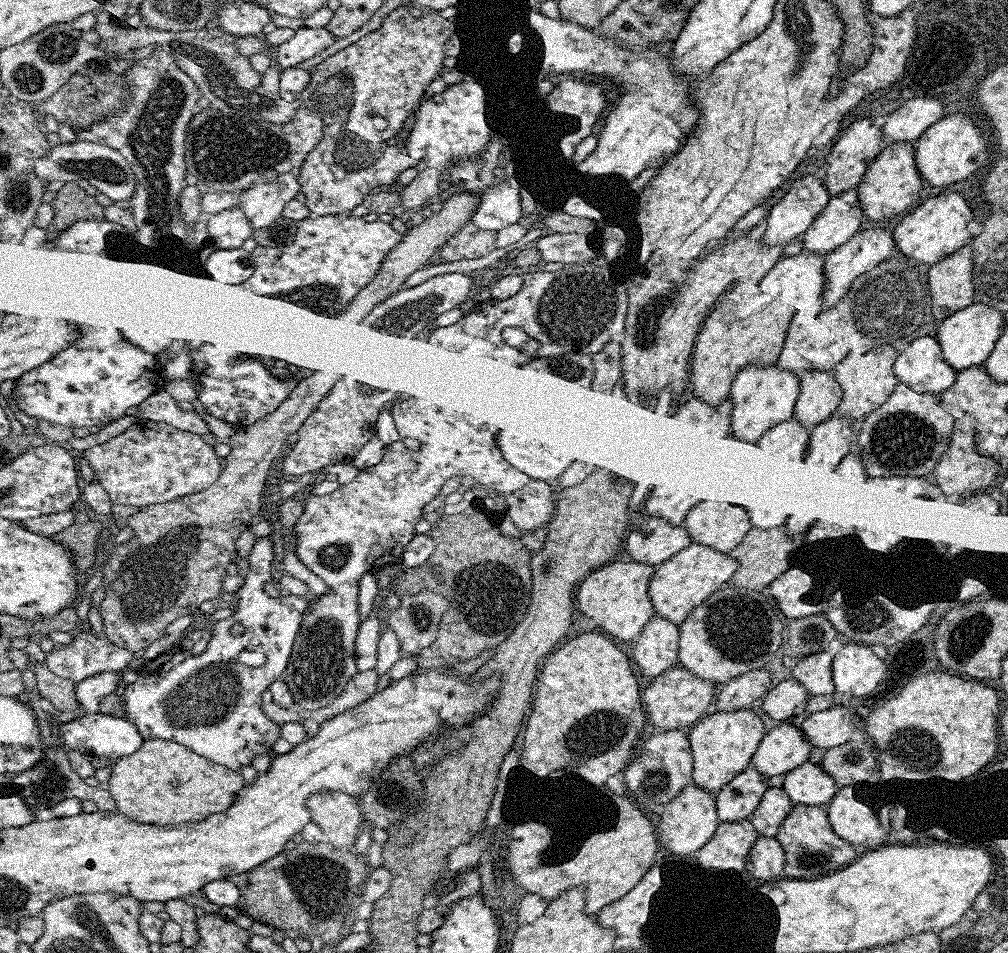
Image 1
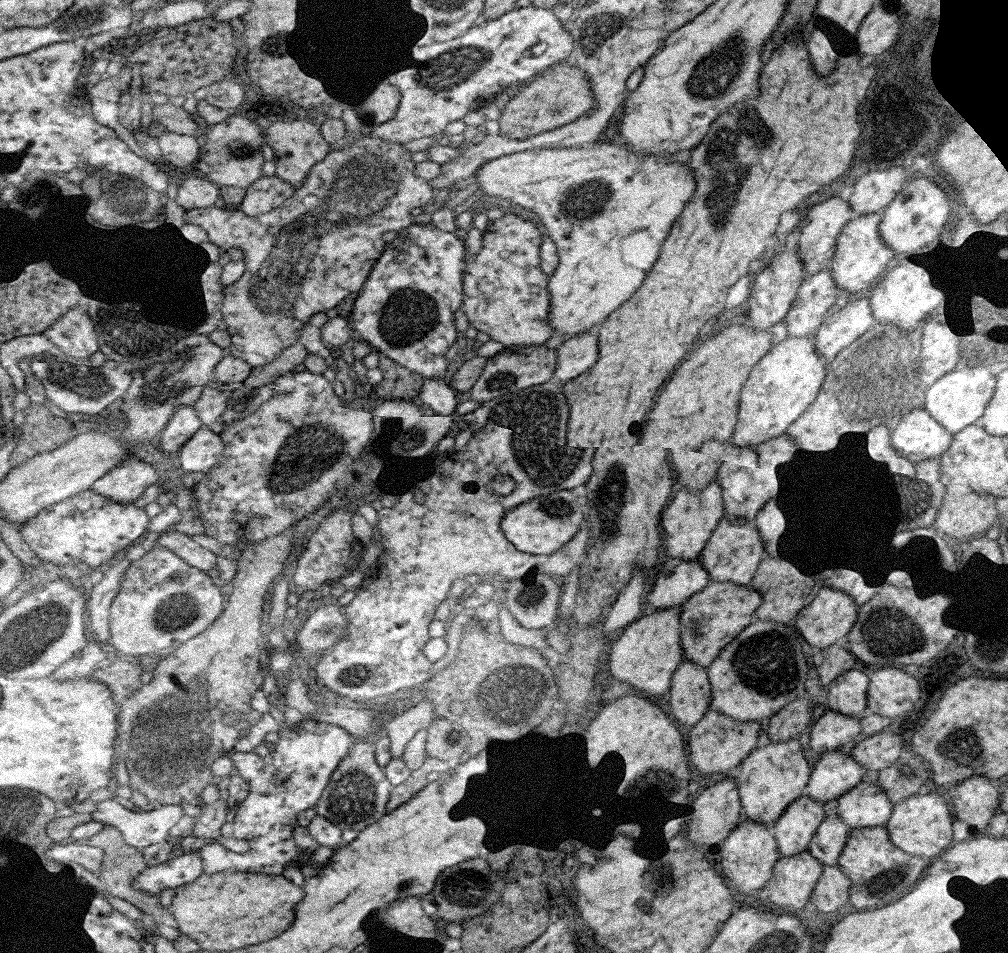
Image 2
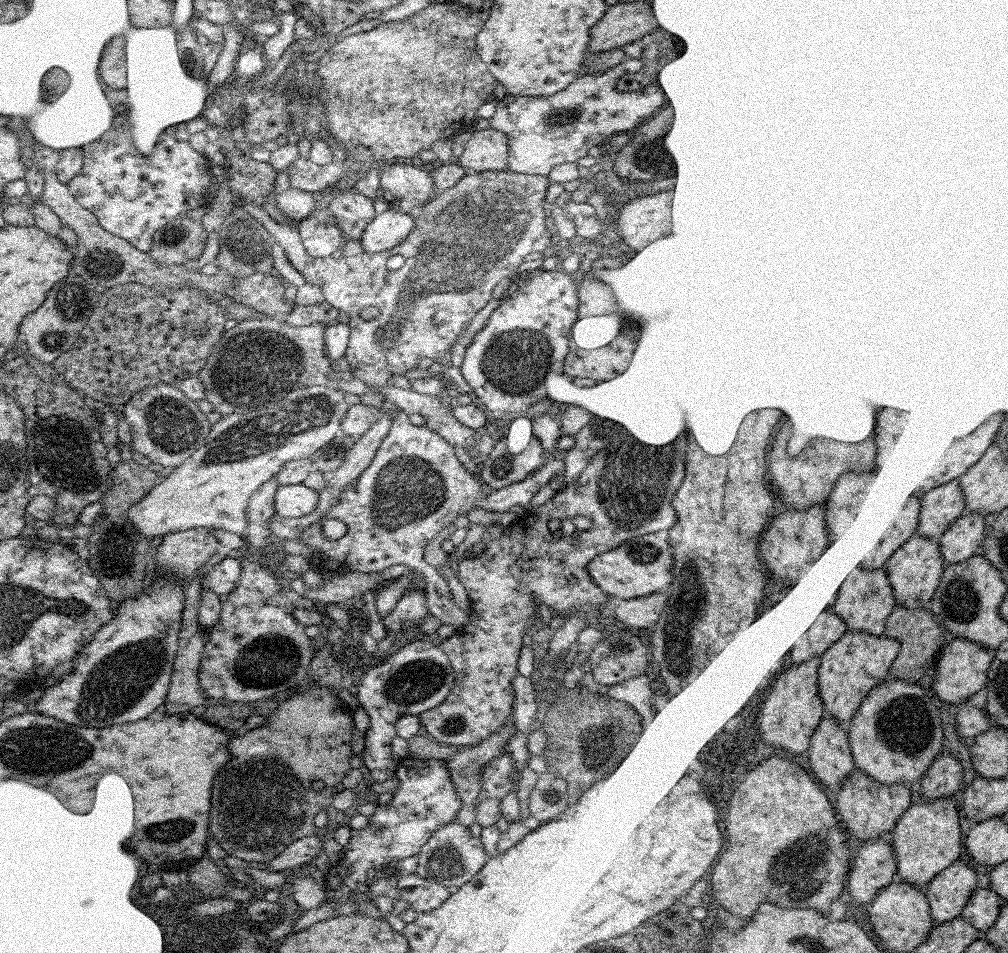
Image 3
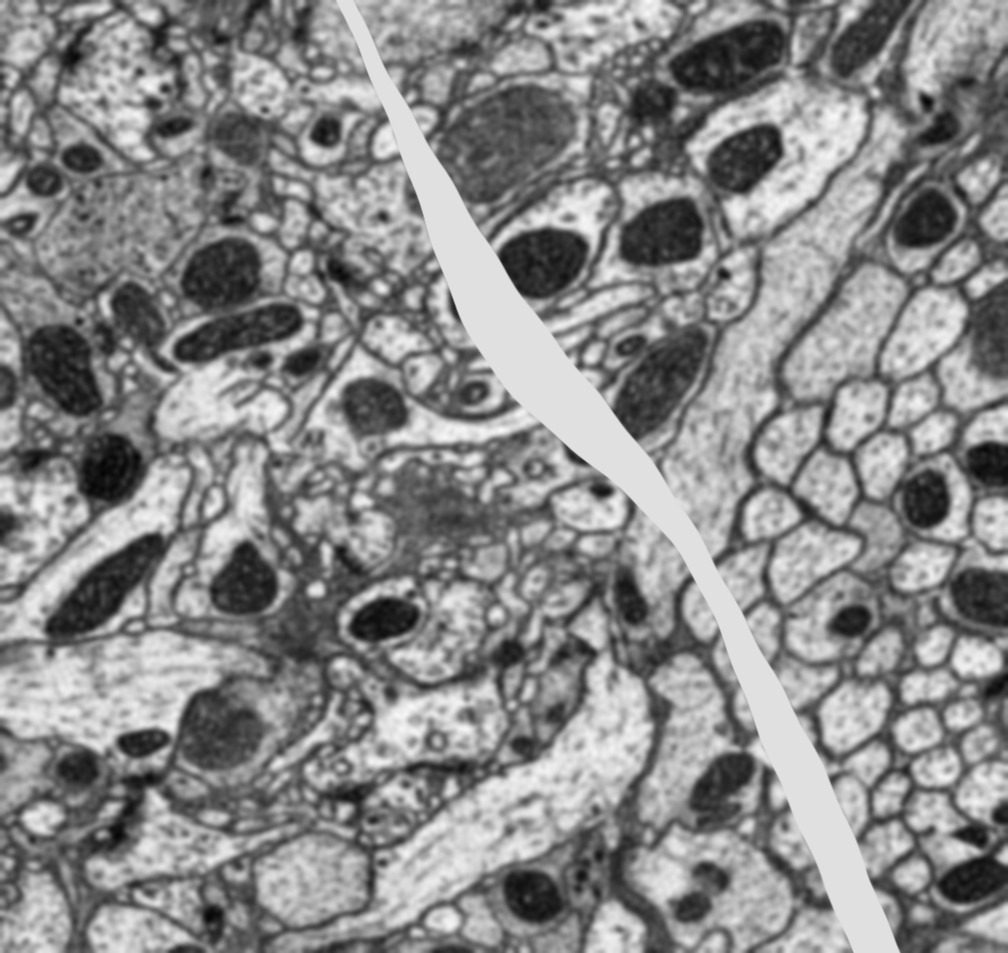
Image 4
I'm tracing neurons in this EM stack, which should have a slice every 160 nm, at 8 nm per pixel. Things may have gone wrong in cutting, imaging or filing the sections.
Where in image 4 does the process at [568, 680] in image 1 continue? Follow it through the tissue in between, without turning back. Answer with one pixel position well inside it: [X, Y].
[707, 767]

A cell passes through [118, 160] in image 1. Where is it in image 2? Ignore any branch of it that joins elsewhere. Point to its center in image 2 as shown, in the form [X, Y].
[72, 378]

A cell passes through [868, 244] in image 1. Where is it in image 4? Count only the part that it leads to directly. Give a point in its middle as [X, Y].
[994, 273]

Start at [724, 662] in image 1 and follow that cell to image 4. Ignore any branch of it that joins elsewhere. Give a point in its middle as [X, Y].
[832, 622]

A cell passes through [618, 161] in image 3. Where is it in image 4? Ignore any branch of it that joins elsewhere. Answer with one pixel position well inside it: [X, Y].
[726, 50]

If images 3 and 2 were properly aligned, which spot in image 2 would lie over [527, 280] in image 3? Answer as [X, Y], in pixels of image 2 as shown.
[422, 235]

